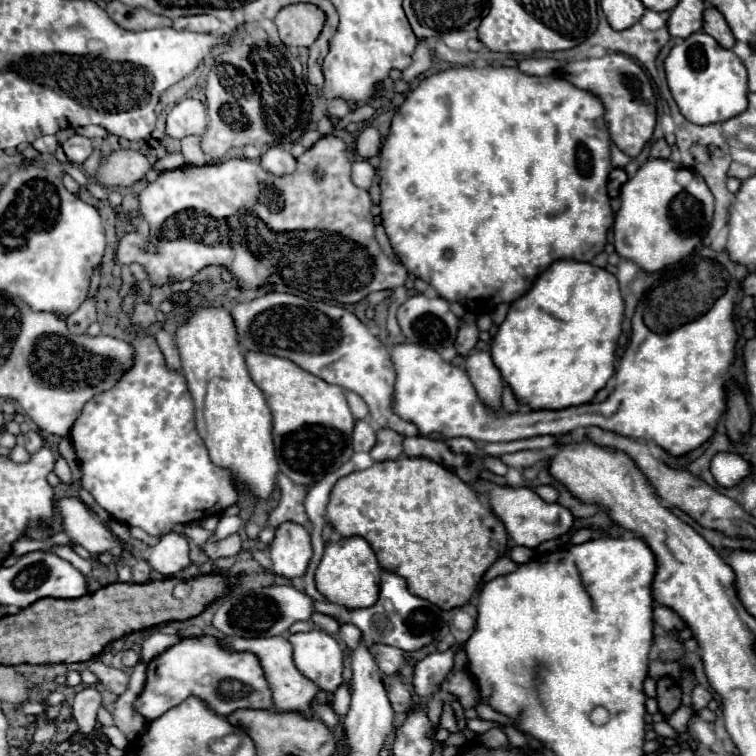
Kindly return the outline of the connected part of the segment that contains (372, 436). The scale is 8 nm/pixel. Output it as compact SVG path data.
M356 420L354 438L352 438L354 452L370 452L374 444L376 444L376 428L366 420Z

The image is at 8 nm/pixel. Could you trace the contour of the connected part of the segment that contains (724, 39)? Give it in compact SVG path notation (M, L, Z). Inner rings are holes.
M708 6L704 10L704 32L712 34L724 48L732 48L736 44L736 38L732 34L726 18L714 6Z

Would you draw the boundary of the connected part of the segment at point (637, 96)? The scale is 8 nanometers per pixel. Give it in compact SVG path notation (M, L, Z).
M606 54L602 58L572 60L564 66L566 78L582 88L598 94L606 106L606 124L612 142L628 156L638 156L644 144L652 138L656 124L656 106L646 72L624 54Z

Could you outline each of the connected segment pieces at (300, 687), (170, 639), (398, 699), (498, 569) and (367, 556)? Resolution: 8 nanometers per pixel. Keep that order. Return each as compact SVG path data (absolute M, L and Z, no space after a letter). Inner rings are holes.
M276 636L276 638L224 638L224 644L234 648L234 650L244 650L244 652L254 652L260 658L260 664L264 668L264 674L270 682L272 688L272 698L274 698L274 708L280 712L300 712L308 718L312 718L310 702L318 694L318 686L302 676L302 672L296 668L292 660L292 646L288 638Z
M154 632L150 638L144 640L142 644L142 660L150 662L152 658L156 658L156 654L162 654L168 646L174 646L180 640L180 636L168 636L162 632Z
M388 676L386 678L386 688L388 688L388 696L390 696L394 712L410 712L412 694L396 676Z
M506 554L506 556L502 556L494 566L490 566L488 568L488 572L484 574L484 578L482 578L482 584L486 584L486 582L490 582L492 578L496 578L496 576L500 576L500 574L510 574L512 570L516 570L516 562L510 558L510 554Z
M352 536L326 544L314 578L316 588L324 598L352 610L352 606L372 606L372 602L376 602L376 594L380 592L380 574L382 568L370 544L362 536Z

